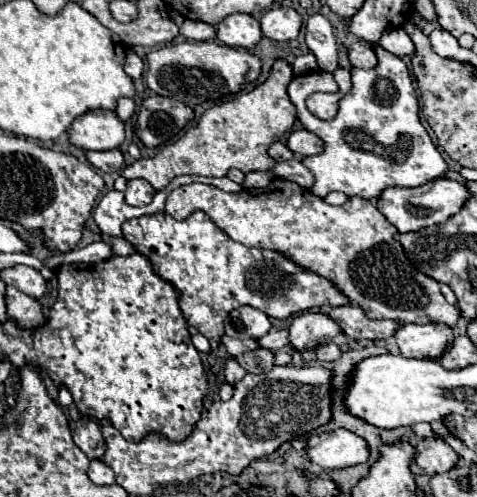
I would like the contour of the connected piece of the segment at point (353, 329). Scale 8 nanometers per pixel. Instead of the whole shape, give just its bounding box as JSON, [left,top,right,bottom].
[328,304,398,340]

